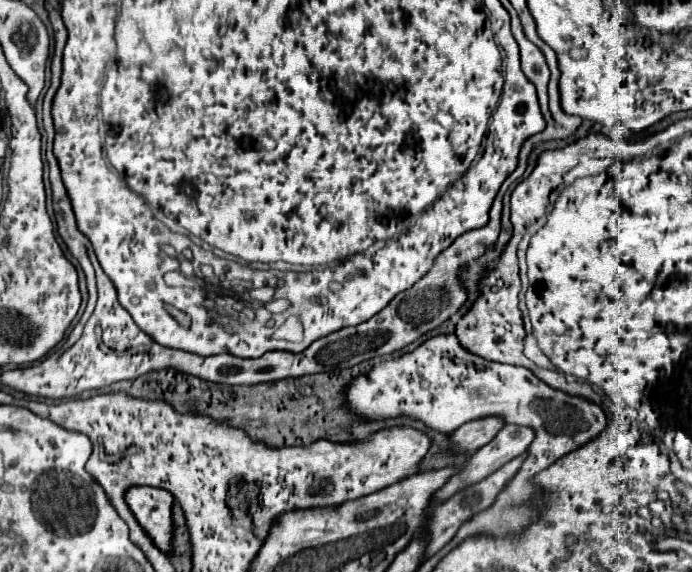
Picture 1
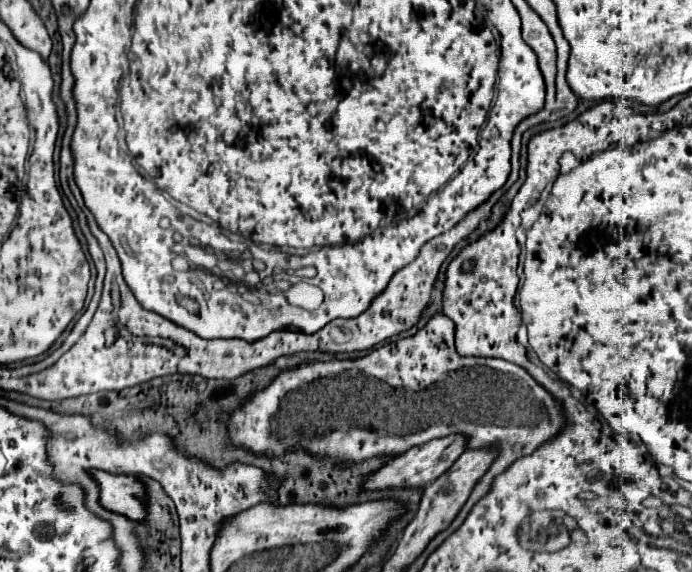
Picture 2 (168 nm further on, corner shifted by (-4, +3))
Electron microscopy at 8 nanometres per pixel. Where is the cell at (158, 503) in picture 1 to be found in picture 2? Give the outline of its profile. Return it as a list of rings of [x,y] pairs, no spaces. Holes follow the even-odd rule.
[[[94,471],[94,479],[102,487],[102,507],[122,513],[128,519],[142,523],[146,519],[146,485],[134,475],[110,475]]]

